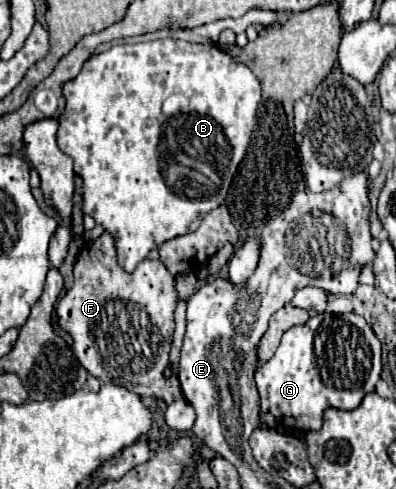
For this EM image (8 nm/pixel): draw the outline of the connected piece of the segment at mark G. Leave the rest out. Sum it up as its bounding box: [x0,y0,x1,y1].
[256,313,380,431]

